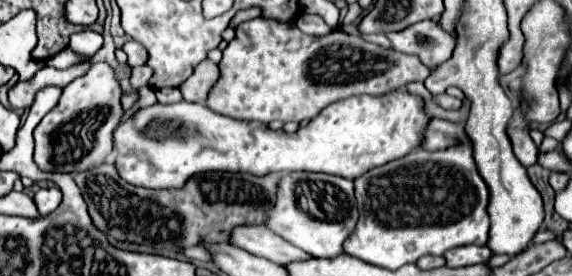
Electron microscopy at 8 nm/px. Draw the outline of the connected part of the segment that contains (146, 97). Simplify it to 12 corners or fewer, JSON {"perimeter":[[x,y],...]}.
{"perimeter":[[150,87],[138,89],[138,101],[130,107],[120,123],[134,115],[142,107],[150,107],[156,103],[154,91]]}

